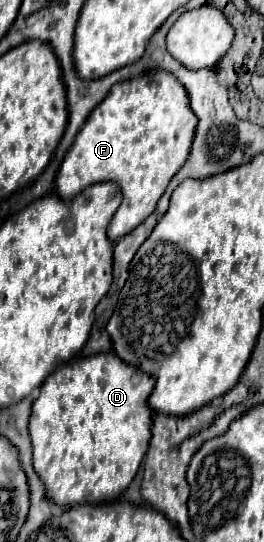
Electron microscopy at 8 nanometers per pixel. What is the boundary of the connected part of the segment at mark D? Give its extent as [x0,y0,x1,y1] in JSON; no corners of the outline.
[30,354,154,506]

